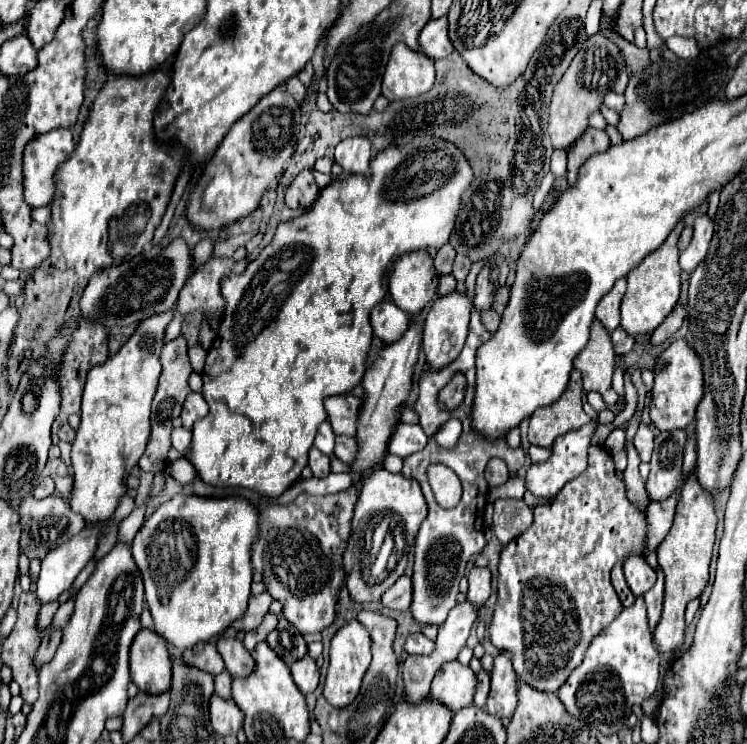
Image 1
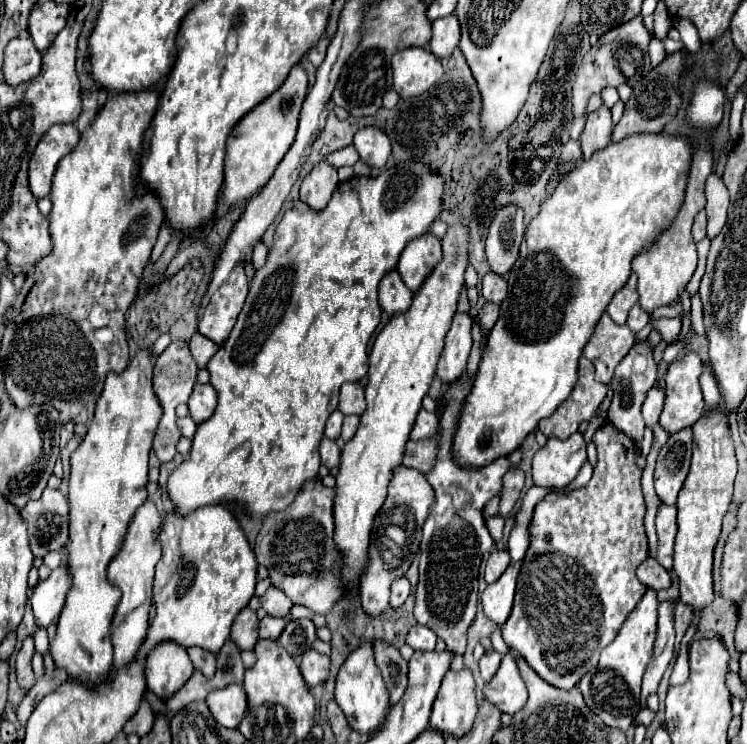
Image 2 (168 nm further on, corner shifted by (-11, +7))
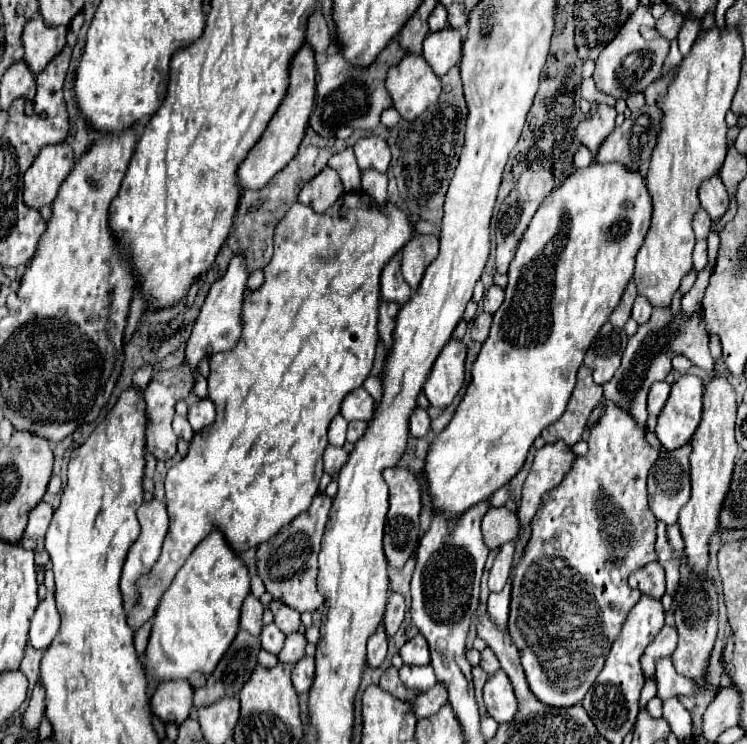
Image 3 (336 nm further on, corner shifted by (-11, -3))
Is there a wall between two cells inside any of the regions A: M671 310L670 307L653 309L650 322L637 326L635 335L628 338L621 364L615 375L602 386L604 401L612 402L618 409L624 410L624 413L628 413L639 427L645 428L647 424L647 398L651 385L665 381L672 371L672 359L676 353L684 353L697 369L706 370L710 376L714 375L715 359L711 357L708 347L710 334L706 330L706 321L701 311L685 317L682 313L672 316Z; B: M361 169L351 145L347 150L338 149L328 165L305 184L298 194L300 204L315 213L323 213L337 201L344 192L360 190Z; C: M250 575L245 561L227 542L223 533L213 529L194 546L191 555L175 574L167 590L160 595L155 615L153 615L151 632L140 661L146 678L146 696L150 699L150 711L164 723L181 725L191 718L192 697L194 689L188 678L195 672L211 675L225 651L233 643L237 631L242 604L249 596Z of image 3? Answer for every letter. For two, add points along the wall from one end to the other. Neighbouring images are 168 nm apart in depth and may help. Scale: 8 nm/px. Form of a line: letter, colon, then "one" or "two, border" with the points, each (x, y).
A: one
B: two, border (327, 165), (340, 177), (343, 188), (346, 191)
C: two, border (187, 679), (178, 678), (163, 681), (152, 692), (150, 699)

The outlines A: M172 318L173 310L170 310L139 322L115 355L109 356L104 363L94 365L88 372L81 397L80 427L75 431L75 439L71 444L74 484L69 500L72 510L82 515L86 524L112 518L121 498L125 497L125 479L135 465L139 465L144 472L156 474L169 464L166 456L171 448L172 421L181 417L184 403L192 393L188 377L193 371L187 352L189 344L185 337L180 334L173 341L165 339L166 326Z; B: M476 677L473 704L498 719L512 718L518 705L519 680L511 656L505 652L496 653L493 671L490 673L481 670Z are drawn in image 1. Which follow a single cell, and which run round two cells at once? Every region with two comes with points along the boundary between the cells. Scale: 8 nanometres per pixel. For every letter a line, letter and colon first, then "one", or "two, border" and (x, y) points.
A: two, border (167, 341), (159, 354), (162, 368), (150, 404), (150, 431), (137, 464)
B: two, border (491, 673), (488, 691), (485, 708)

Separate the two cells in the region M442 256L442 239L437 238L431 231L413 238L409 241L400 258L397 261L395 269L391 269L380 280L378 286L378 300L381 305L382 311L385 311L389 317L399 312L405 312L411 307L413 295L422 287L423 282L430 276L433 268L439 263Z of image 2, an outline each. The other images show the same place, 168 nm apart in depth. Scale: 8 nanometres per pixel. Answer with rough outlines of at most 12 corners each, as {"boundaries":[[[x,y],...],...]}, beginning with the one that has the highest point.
{"boundaries":[[[431,231],[409,241],[397,261],[403,283],[422,287],[442,256]],[[397,267],[380,280],[378,300],[389,317],[411,307],[413,291]]]}

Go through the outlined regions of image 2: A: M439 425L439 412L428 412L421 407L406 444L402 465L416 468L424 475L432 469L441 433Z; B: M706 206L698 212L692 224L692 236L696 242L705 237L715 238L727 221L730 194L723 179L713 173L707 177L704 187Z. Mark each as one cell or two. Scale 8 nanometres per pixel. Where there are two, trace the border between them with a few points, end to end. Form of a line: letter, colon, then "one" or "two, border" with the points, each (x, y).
A: two, border (438, 425), (435, 433), (428, 438), (410, 439)
B: two, border (704, 209), (707, 221), (705, 227), (707, 236)

